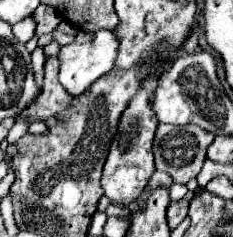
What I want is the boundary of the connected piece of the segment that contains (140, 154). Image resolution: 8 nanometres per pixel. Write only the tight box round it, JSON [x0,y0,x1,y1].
[101,74,157,204]

